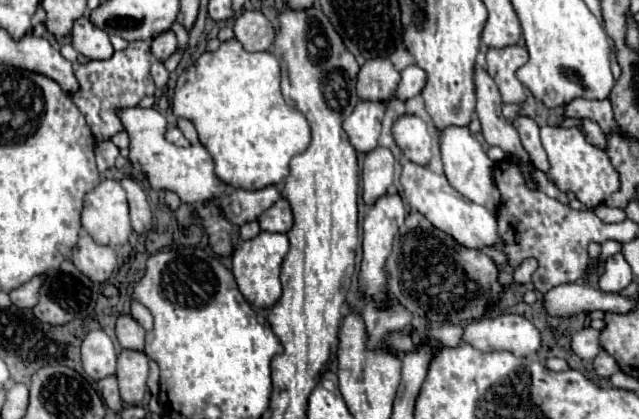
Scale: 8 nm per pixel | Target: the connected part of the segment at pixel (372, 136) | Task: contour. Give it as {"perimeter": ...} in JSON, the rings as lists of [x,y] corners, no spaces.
{"perimeter":[[[360,101],[352,115],[344,121],[344,131],[356,153],[370,153],[378,147],[380,121],[384,105],[378,101]]]}

